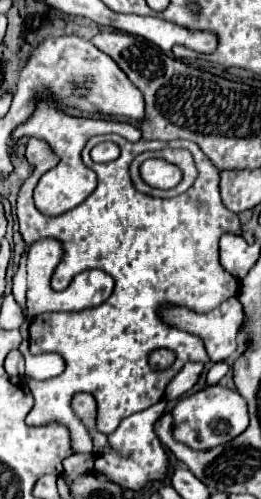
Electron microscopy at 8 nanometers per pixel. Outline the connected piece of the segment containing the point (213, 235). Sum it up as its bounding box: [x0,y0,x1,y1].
[17,135,239,453]

